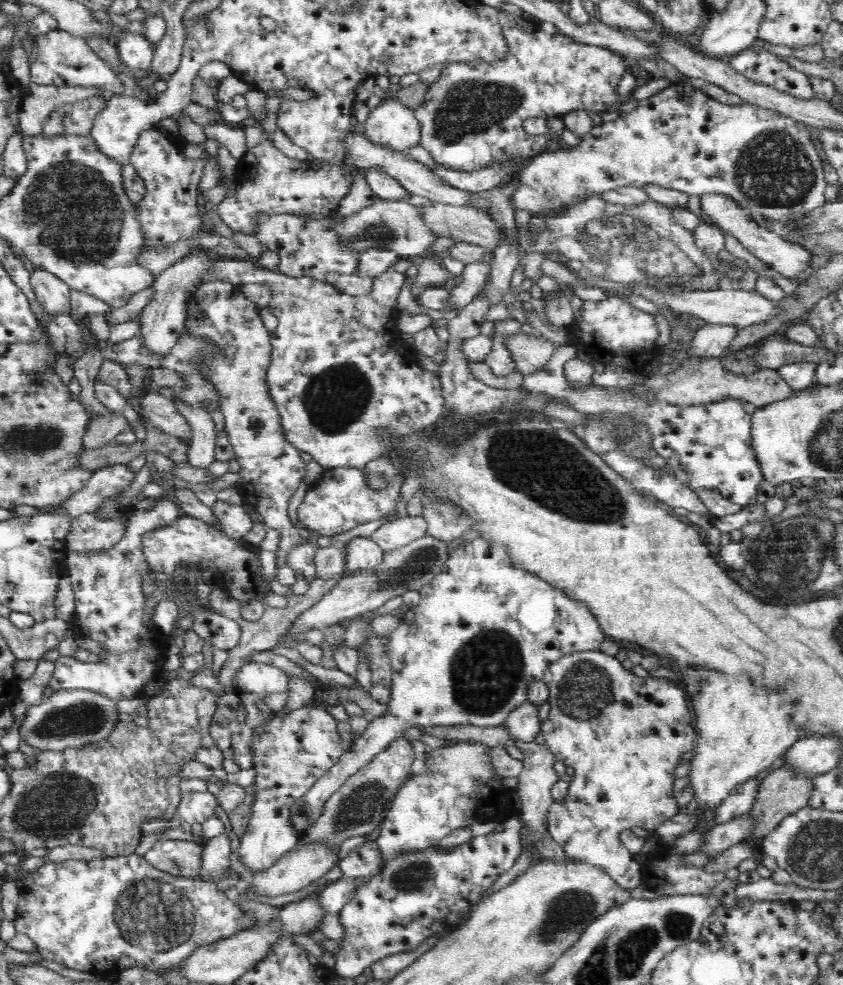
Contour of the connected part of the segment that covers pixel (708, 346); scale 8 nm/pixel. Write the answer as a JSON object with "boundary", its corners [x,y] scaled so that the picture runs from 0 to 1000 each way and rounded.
{"boundary":[[[837,329],[829,333],[823,340],[822,346],[814,359],[828,360],[829,363],[840,363],[840,361],[854,362],[868,349],[874,341],[875,333],[864,329]]]}

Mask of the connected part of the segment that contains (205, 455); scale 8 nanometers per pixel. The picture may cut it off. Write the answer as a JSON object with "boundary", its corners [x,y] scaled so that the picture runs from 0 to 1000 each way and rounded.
{"boundary":[[[211,401],[204,406],[229,439],[229,451],[223,454],[223,470],[230,474],[249,473],[256,466],[256,451],[260,439],[251,421],[242,413],[233,413],[214,406]]]}

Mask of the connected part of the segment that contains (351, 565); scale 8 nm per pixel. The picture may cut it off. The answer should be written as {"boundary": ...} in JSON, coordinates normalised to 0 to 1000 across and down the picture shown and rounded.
{"boundary":[[[420,546],[413,552],[408,570],[414,583],[427,579],[442,578],[456,569],[457,558],[440,546]]]}

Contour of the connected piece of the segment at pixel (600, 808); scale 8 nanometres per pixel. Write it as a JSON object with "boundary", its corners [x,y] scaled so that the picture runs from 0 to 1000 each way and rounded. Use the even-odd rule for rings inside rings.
{"boundary":[[[689,660],[680,662],[664,668],[664,670],[652,675],[644,686],[645,691],[652,697],[650,713],[652,721],[650,729],[642,734],[643,747],[645,753],[652,758],[652,762],[660,766],[660,771],[668,774],[670,778],[677,778],[681,782],[679,794],[676,794],[674,809],[667,815],[656,814],[651,822],[649,845],[655,849],[657,854],[669,862],[673,870],[683,871],[689,875],[716,880],[726,891],[744,906],[760,901],[760,878],[753,876],[752,869],[738,860],[735,854],[735,844],[759,840],[766,844],[778,844],[788,835],[796,832],[808,824],[804,812],[801,808],[802,780],[807,778],[809,770],[814,763],[823,762],[828,755],[828,742],[824,738],[824,727],[820,719],[813,702],[804,695],[797,693],[791,688],[779,688],[776,685],[754,686],[750,680],[743,680],[735,670],[728,665],[722,665],[709,660]]]}

